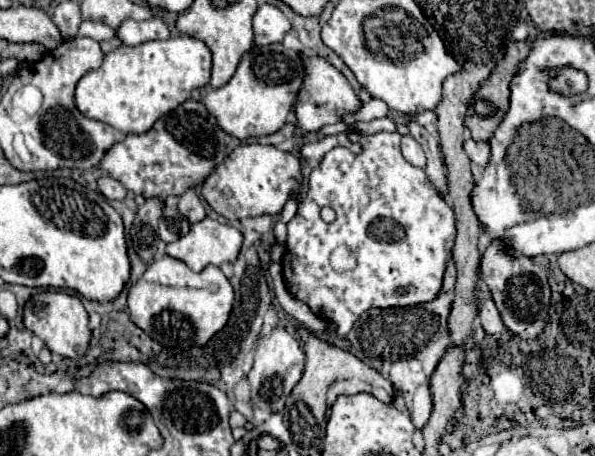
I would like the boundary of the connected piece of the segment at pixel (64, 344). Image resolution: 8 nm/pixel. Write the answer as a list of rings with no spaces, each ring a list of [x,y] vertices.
[[[38,291],[26,301],[22,317],[24,321],[34,321],[30,325],[32,333],[38,335],[52,353],[74,359],[82,357],[88,351],[92,331],[88,327],[88,313],[76,295],[68,295],[62,291]]]

